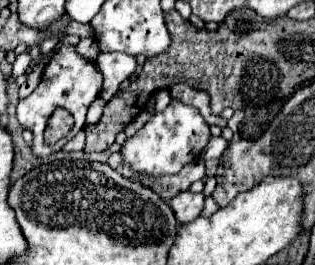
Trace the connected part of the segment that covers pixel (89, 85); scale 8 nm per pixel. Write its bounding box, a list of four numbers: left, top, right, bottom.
[16,46,104,158]

